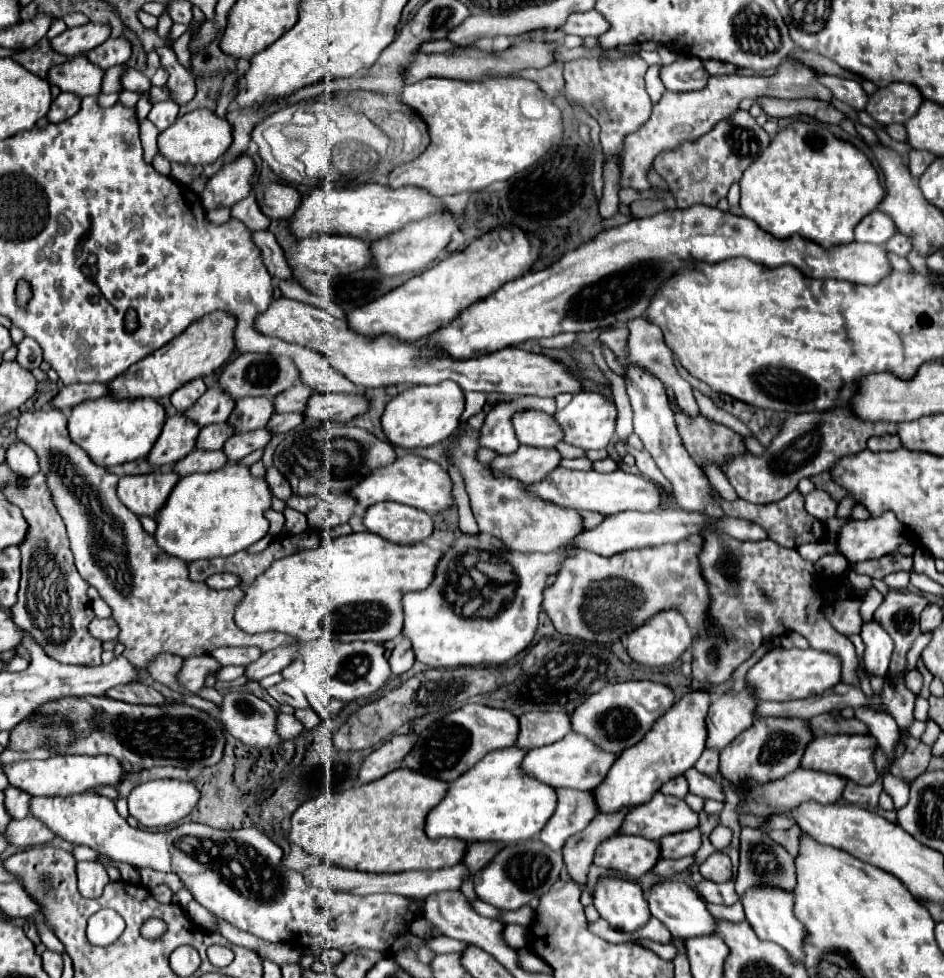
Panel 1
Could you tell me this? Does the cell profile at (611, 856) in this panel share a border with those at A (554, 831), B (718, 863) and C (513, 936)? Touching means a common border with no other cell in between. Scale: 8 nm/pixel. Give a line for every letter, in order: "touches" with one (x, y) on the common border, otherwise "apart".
A: apart
B: apart
C: apart

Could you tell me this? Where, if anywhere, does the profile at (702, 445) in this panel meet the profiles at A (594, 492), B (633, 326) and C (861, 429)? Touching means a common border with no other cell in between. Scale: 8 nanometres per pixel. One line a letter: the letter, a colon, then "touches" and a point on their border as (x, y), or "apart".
A: apart
B: touches (686, 413)
C: touches (730, 457)

